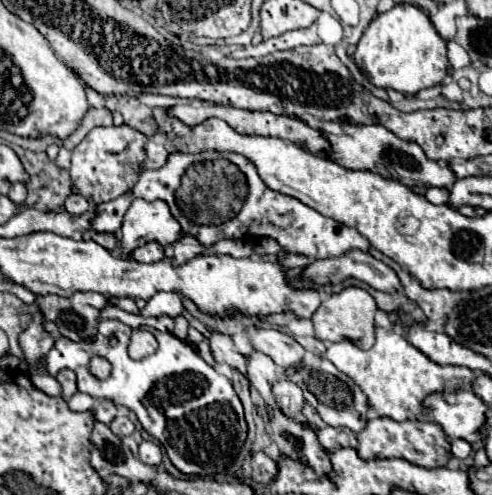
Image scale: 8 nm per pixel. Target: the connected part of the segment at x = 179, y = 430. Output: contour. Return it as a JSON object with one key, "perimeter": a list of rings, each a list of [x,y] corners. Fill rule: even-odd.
{"perimeter":[[[101,320],[95,336],[83,342],[57,338],[55,346],[45,356],[47,372],[57,376],[59,370],[71,368],[77,374],[79,392],[87,392],[93,398],[103,398],[135,412],[143,430],[163,444],[171,462],[183,474],[225,474],[247,436],[247,424],[239,396],[235,394],[231,382],[217,374],[213,366],[209,366],[193,350],[193,346],[185,344],[171,332],[159,332],[149,326],[143,326],[143,330],[149,330],[159,342],[157,352],[143,360],[131,360],[127,354],[127,344],[131,338],[129,326],[119,320]],[[111,334],[117,334],[119,338],[115,346],[109,344]],[[93,356],[103,356],[111,362],[111,376],[107,380],[97,380],[89,372],[87,362]]]}

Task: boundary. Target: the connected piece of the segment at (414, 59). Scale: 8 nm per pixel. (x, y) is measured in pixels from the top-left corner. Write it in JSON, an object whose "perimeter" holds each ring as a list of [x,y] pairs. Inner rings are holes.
{"perimeter":[[[395,4],[389,12],[375,16],[363,32],[353,58],[375,86],[393,88],[403,94],[417,94],[423,88],[439,86],[449,72],[447,42],[439,38],[429,16],[413,4]]]}

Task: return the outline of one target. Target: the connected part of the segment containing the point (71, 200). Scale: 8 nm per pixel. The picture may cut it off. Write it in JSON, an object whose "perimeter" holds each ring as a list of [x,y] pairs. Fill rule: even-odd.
{"perimeter":[[[71,194],[67,200],[65,200],[65,210],[69,214],[85,214],[89,210],[89,202],[81,196],[81,194]]]}

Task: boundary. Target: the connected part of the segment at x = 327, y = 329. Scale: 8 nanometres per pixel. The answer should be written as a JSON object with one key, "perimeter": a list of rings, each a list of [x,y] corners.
{"perimeter":[[[357,286],[345,288],[339,294],[331,294],[323,298],[321,306],[313,314],[313,324],[315,324],[315,336],[319,340],[329,340],[329,342],[339,342],[339,340],[351,340],[355,342],[361,350],[369,350],[375,342],[375,298],[367,290],[361,290]]]}

